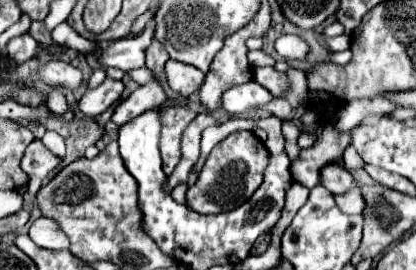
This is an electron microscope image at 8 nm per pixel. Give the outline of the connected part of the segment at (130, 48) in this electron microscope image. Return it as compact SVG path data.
M149 23L141 35L137 37L125 37L109 45L109 49L99 53L99 61L107 67L119 67L123 71L131 71L145 65L145 51L149 43L153 41L153 29L155 25Z

